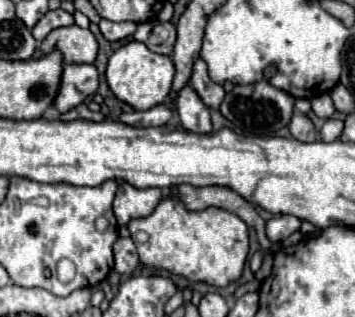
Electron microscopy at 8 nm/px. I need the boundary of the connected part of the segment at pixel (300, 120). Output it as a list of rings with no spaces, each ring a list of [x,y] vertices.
[[[295,111],[295,115],[293,115],[293,119],[291,119],[291,123],[289,123],[289,131],[291,131],[291,135],[293,135],[295,139],[305,141],[305,143],[317,139],[317,137],[315,137],[315,127],[313,127],[311,119],[309,119],[307,115],[299,113],[299,111]]]

